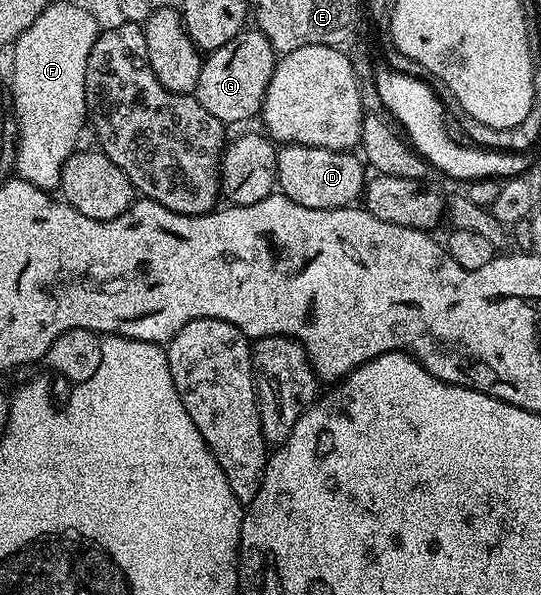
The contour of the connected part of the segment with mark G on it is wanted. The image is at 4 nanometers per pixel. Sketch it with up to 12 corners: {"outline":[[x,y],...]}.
{"outline":[[257,27],[205,54],[193,96],[224,123],[257,118],[276,54]]}

